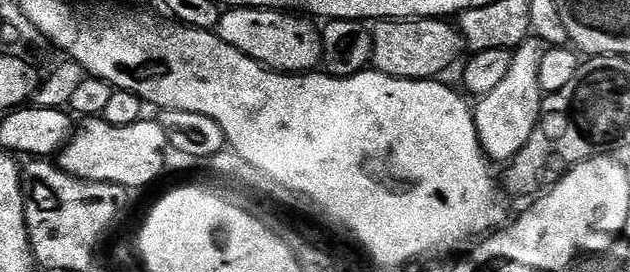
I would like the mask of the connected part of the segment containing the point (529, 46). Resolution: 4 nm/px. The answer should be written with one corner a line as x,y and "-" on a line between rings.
531,37
513,48
512,65
508,69
504,81
492,89
492,93
481,96
473,108
474,124
478,130
478,142
482,150
491,160
514,158
524,145
528,145
528,137
532,137
532,129
536,129
538,118
542,112
544,93
540,89
540,60
543,59
547,44

